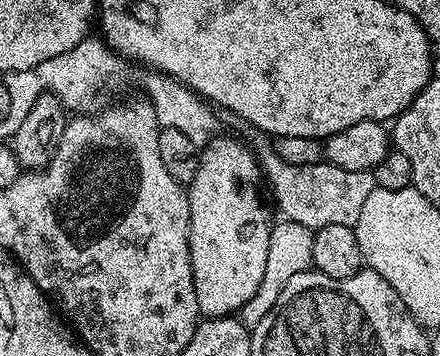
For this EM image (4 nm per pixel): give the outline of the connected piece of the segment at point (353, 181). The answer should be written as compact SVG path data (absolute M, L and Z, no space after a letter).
M248 127L246 131L246 134L243 134L244 139L249 141L284 219L297 222L311 231L333 225L354 227L364 203L377 187L372 171L344 170L326 160L301 165L285 163L283 158L276 154L274 137L268 132L253 127Z

